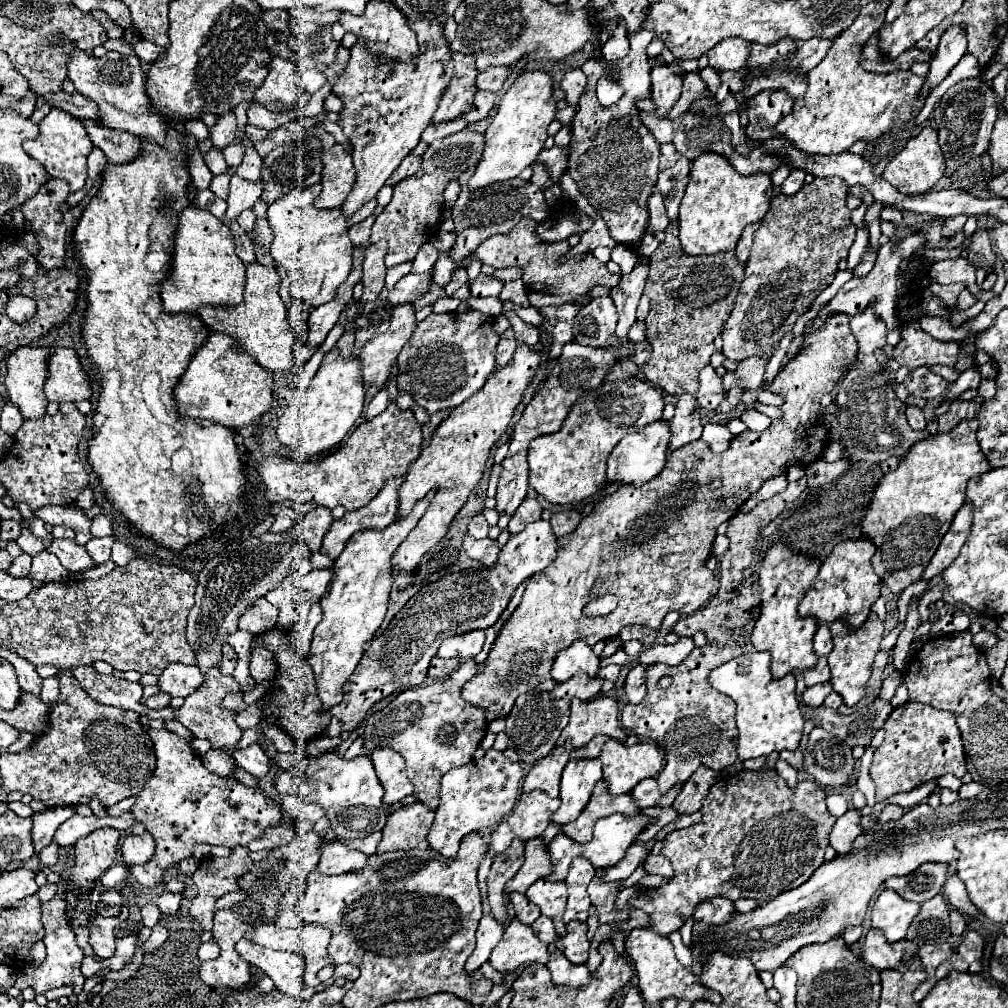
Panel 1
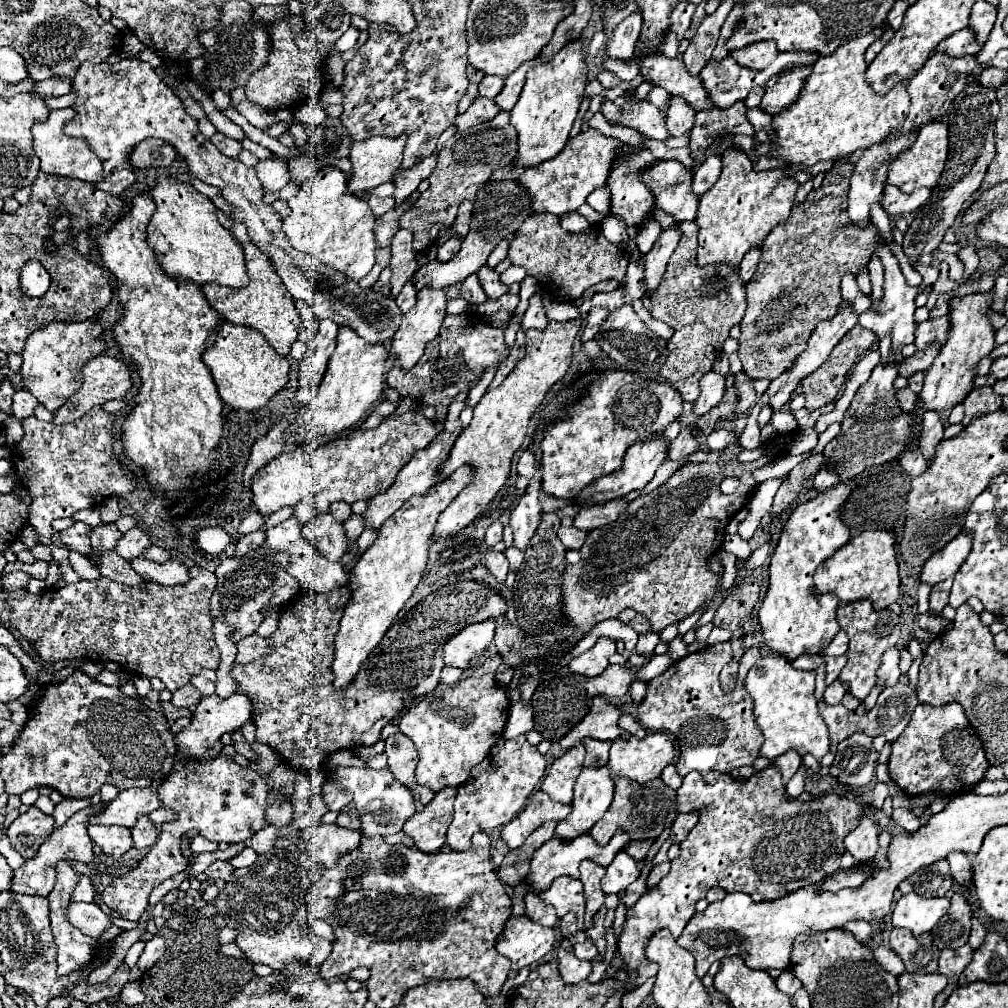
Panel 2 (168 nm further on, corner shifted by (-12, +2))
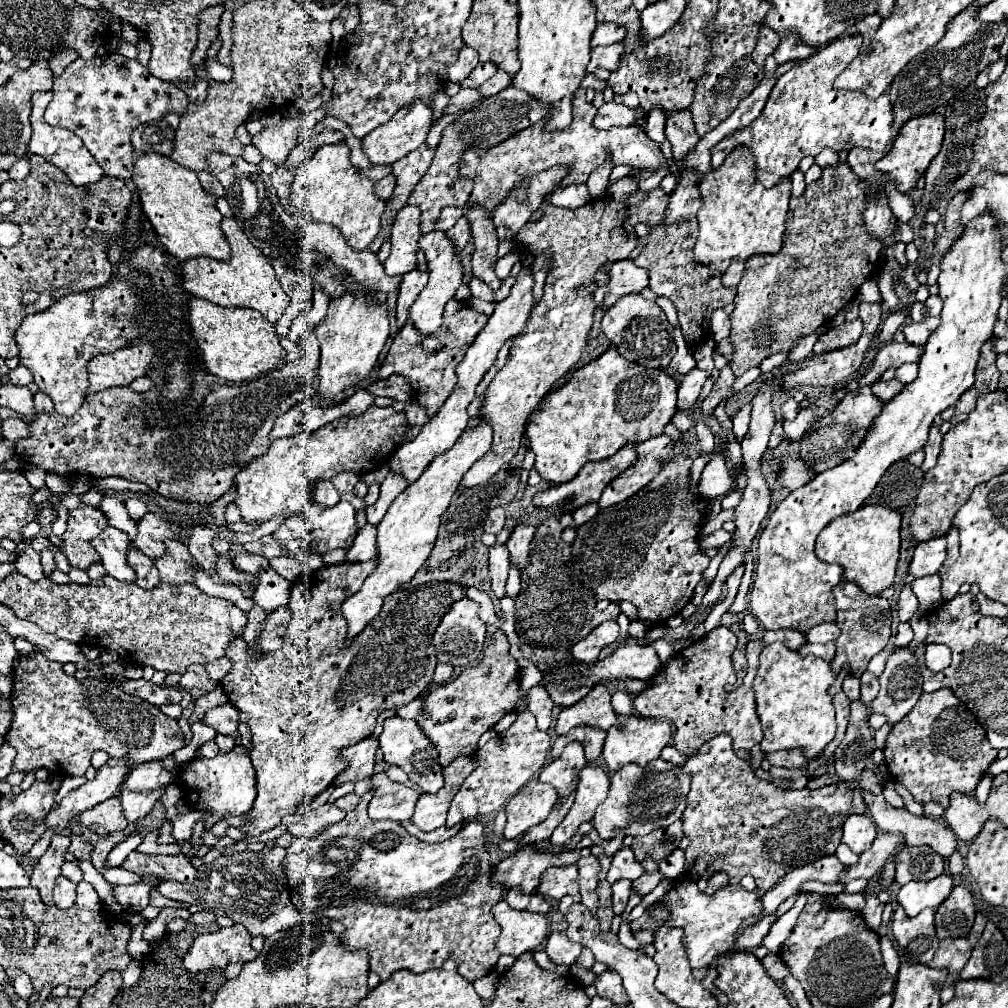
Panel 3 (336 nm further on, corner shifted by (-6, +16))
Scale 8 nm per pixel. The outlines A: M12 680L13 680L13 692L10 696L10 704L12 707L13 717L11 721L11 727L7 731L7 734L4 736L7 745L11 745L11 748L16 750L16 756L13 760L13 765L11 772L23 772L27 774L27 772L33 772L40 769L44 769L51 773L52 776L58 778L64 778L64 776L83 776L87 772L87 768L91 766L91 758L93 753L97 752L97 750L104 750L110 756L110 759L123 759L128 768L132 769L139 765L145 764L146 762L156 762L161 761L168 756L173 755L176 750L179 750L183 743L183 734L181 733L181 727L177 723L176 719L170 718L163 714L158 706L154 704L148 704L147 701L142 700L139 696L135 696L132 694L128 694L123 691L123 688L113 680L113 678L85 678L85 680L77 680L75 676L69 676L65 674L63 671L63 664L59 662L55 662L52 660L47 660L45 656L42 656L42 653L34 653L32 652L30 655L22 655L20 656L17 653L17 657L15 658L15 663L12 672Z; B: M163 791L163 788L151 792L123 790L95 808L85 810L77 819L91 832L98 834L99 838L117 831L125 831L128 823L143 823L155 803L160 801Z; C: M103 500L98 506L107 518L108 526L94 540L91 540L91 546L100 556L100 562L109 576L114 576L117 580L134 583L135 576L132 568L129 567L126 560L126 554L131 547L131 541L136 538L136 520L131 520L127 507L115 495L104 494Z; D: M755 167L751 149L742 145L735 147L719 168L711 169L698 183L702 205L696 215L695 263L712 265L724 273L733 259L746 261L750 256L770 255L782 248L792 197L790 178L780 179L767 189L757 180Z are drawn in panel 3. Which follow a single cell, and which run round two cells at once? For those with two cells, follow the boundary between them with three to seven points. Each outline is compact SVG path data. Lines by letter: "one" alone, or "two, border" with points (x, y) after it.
A: one
B: two, border (119, 795), (123, 815), (128, 822)
C: two, border (108, 525), (122, 529), (130, 542)
D: one

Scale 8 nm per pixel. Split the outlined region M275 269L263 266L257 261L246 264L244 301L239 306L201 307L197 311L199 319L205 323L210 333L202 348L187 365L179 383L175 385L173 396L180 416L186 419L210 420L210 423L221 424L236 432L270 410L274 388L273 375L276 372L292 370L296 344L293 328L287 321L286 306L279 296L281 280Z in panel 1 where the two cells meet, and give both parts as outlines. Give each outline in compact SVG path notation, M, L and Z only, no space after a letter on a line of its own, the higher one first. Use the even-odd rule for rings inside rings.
M257 261L246 264L244 301L234 307L201 307L199 319L210 332L221 332L233 338L237 349L247 352L261 369L274 375L289 372L294 366L295 334L287 321L287 309L280 298L281 280L276 268L263 266Z
M210 332L202 348L193 356L175 385L173 396L177 413L186 419L205 419L236 432L271 408L273 375L237 349L233 338L221 332Z

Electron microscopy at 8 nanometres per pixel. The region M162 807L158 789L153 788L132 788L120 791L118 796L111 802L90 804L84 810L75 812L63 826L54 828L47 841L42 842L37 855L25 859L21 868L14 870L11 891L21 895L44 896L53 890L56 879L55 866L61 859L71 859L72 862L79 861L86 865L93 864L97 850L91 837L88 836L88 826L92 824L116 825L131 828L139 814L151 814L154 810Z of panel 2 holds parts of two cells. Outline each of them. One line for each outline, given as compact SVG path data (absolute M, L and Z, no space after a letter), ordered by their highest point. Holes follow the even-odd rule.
M132 788L120 791L118 796L106 803L100 814L89 817L89 823L100 825L116 825L131 828L139 814L151 814L162 807L158 789Z
M106 802L90 804L84 810L75 812L63 826L54 828L47 841L42 842L37 855L30 859L25 859L21 868L14 870L11 891L21 895L44 896L53 890L56 879L55 866L61 859L71 859L72 862L79 861L86 865L93 864L97 850L91 837L88 836L89 817L100 814L106 806Z

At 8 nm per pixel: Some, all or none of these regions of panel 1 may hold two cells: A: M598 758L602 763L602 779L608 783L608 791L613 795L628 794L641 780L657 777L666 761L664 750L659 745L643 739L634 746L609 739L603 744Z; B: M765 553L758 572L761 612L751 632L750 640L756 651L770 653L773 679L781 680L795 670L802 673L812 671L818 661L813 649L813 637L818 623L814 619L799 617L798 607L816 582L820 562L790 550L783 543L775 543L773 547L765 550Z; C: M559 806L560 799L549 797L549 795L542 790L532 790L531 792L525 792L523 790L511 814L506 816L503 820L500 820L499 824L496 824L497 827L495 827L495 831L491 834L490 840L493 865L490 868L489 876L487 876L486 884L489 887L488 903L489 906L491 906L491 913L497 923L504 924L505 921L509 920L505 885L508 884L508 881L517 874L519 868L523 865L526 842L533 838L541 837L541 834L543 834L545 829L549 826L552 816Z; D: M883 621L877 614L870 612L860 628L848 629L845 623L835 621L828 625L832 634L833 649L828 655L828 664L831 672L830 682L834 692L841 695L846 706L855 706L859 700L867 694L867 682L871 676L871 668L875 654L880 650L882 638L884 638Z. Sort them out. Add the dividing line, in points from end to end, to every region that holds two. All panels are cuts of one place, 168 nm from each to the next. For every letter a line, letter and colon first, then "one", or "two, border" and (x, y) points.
A: one
B: one
C: two, border (525, 842), (522, 839), (516, 838), (504, 851), (493, 855)
D: one

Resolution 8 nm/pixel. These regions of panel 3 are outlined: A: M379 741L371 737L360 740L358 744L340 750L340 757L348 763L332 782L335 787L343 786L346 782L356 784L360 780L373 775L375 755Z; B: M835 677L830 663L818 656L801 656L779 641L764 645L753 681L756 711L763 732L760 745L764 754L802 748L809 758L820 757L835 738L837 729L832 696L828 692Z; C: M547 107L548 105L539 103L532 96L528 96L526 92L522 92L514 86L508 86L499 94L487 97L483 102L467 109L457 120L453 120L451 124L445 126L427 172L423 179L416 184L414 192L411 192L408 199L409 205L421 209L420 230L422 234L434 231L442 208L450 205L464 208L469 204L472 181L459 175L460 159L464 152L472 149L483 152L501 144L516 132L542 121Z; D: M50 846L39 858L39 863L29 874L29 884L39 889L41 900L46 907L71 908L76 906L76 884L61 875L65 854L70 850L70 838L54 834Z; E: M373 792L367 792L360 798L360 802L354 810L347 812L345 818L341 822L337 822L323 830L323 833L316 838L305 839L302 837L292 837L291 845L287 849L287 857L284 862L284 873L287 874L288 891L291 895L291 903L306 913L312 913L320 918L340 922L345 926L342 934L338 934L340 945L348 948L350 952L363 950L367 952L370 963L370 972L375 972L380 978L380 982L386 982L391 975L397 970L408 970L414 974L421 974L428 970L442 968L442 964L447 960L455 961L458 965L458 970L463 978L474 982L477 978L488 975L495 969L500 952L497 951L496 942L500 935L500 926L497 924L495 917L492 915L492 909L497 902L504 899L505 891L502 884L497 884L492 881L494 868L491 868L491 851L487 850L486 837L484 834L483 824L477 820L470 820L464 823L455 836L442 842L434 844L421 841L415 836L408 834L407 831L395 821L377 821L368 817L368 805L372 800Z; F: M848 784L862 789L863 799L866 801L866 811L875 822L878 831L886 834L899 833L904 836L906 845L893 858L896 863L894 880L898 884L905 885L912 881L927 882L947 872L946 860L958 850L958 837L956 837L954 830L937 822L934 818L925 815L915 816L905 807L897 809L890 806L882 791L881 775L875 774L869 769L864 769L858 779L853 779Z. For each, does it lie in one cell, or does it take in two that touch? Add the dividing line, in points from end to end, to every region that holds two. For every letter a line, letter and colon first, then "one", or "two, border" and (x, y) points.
A: one
B: one
C: one
D: two, border (62, 875), (55, 881), (53, 887), (53, 900), (56, 904)
E: one
F: two, border (906, 845), (927, 844), (946, 859)

